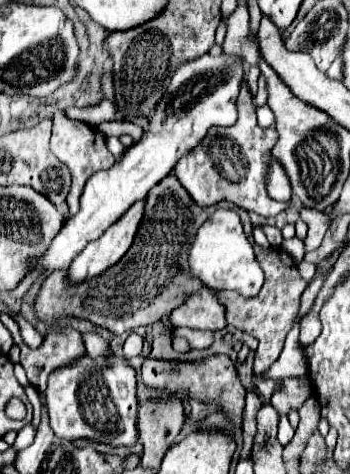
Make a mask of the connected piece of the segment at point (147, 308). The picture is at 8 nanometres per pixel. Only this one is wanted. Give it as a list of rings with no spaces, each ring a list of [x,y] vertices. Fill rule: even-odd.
[[[168,174],[162,182],[158,182],[144,202],[146,210],[138,234],[118,264],[102,272],[98,278],[72,288],[66,286],[64,270],[52,272],[44,280],[34,300],[34,312],[38,320],[52,324],[56,318],[74,316],[114,334],[124,334],[132,328],[158,322],[162,316],[178,308],[190,294],[194,294],[194,290],[208,288],[202,286],[198,278],[190,278],[188,256],[194,234],[214,210],[200,208],[190,194],[186,194],[184,186],[174,178],[174,174]]]

